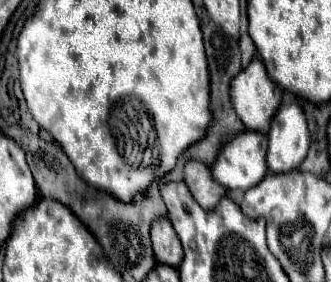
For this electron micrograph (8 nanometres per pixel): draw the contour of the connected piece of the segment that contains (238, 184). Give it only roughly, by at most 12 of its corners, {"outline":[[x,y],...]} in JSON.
{"outline":[[244,131],[218,153],[214,179],[246,191],[268,173],[264,133]]}

